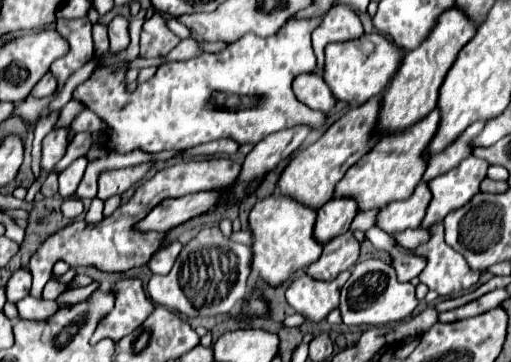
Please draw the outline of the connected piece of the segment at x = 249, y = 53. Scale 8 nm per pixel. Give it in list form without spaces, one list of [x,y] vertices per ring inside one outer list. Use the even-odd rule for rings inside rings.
[[[319,17],[287,21],[279,33],[261,39],[253,33],[241,37],[235,43],[229,43],[221,53],[203,53],[199,57],[187,61],[171,61],[157,69],[157,73],[137,85],[133,93],[125,91],[125,63],[115,63],[95,71],[85,83],[81,83],[73,97],[81,99],[91,111],[95,111],[107,125],[111,125],[113,133],[109,133],[107,147],[117,149],[119,153],[129,153],[135,147],[143,151],[165,151],[165,149],[189,149],[201,143],[209,143],[221,137],[231,137],[237,143],[257,145],[271,133],[291,129],[295,125],[307,125],[311,129],[319,129],[325,125],[327,115],[323,111],[313,111],[305,103],[301,103],[291,89],[291,81],[299,73],[315,71],[317,57],[311,45],[311,33],[321,23]]]

